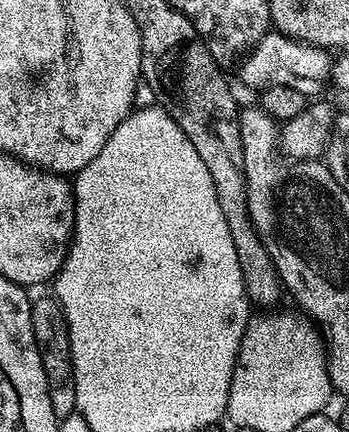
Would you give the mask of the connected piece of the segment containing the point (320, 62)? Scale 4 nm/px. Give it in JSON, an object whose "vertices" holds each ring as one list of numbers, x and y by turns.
{"vertices":[[270,31,257,41,242,58,241,77,245,84,263,89,267,86,287,86,308,97,319,94,330,75,333,59,321,46,296,41,276,31]]}

